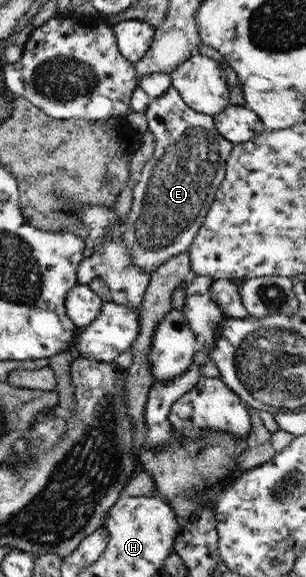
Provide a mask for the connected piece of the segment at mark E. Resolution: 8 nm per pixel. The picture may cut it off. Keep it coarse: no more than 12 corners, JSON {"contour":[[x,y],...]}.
{"contour":[[173,87],[119,229],[149,274],[188,250],[229,151]]}

